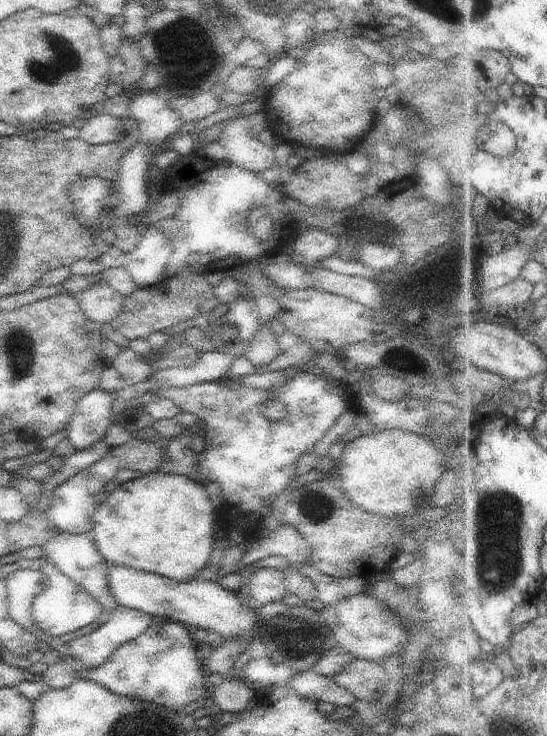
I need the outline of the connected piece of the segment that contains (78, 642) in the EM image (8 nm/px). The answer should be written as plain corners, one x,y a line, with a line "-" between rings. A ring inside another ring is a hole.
117,604
106,624
86,636
72,640
68,652
84,666
98,668
110,660
119,646
146,632
151,624
150,614

